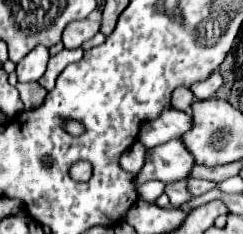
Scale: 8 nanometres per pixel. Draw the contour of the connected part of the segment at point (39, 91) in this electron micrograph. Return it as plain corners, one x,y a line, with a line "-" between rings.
19,84
17,86
19,94
21,94
21,100
25,104
25,108
35,108
35,106
41,106
43,104
43,98
47,94
47,90
41,86
41,84

